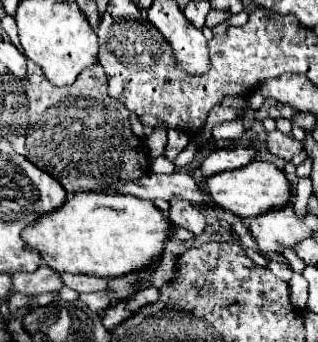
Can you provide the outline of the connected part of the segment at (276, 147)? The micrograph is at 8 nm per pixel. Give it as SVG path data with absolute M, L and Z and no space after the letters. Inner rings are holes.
M272 131L272 133L268 133L266 141L268 141L270 153L272 153L274 157L278 157L278 159L290 161L290 159L298 153L298 151L296 151L296 145L298 145L296 139L284 135L282 131Z

